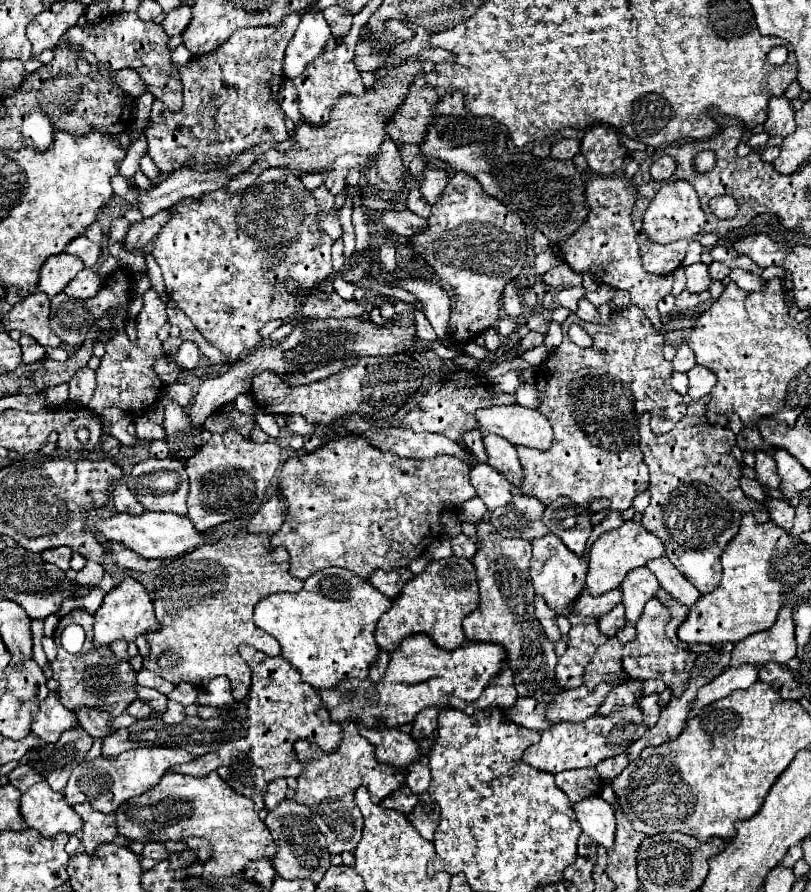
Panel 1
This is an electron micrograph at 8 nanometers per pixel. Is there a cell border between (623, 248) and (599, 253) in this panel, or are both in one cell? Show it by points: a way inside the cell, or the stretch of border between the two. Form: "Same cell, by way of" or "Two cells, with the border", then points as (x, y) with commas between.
Same cell, by way of (609, 249)

